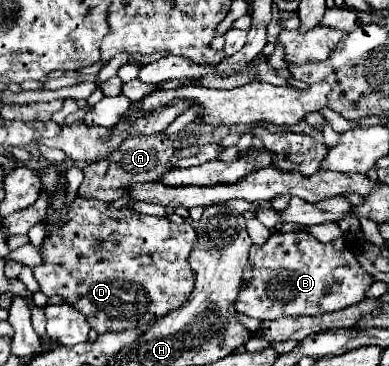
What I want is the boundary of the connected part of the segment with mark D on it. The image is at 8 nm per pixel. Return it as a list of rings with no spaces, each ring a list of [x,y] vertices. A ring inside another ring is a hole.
[[[76,197],[68,223],[44,239],[44,265],[34,269],[34,279],[46,297],[62,295],[84,313],[94,331],[134,329],[154,323],[190,299],[196,275],[188,257],[196,243],[198,237],[190,223],[176,225],[162,217],[138,213],[128,205],[114,209],[112,203]],[[100,241],[104,247],[92,249]],[[48,257],[52,257],[50,269]]]

